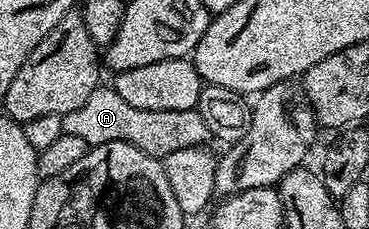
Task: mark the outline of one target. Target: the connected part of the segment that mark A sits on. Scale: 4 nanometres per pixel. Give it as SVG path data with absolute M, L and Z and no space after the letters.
M111 85L95 87L81 109L73 109L73 113L65 113L61 118L63 134L81 137L88 148L105 145L109 141L125 141L141 149L141 153L149 153L153 158L162 160L177 149L202 147L212 138L209 125L205 125L198 109L136 109L129 105L129 101L123 100L121 93L117 93Z

